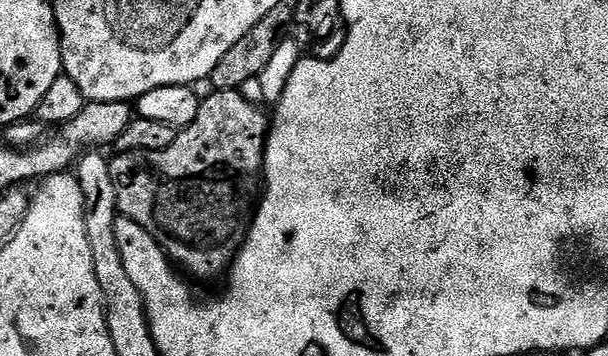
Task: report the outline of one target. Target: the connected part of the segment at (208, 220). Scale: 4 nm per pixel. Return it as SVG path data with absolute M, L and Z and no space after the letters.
M214 90L205 96L198 104L196 121L181 128L168 149L124 151L110 159L112 186L116 189L119 212L145 229L187 276L195 275L198 279L214 279L217 275L227 274L250 230L264 187L262 166L268 115L261 111L263 108L257 102L254 104L242 94L241 90Z

